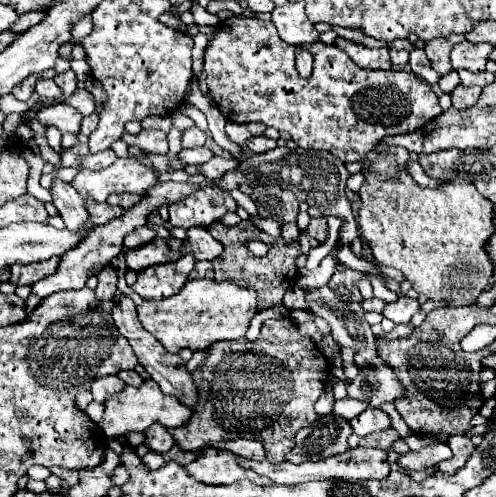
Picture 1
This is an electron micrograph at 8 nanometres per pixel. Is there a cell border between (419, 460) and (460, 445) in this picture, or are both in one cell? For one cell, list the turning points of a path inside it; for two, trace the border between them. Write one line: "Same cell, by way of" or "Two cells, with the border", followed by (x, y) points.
Two cells, with the border (436, 468), (440, 462), (443, 462), (444, 460), (449, 460), (453, 456), (453, 452), (450, 450), (450, 447), (447, 444)

